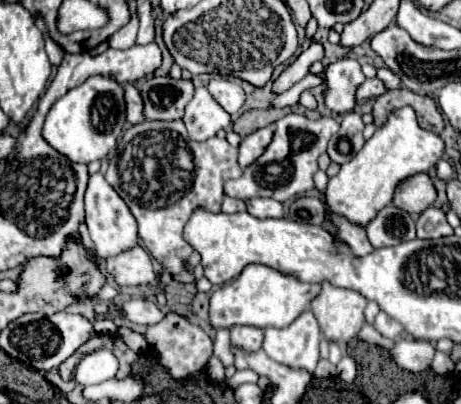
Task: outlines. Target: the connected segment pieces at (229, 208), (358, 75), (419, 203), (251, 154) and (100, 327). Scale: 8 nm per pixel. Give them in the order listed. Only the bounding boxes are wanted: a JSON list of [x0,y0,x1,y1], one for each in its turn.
[[223,196,245,214],[325,58,365,114],[393,174,437,214],[239,126,273,168],[93,318,117,336]]

